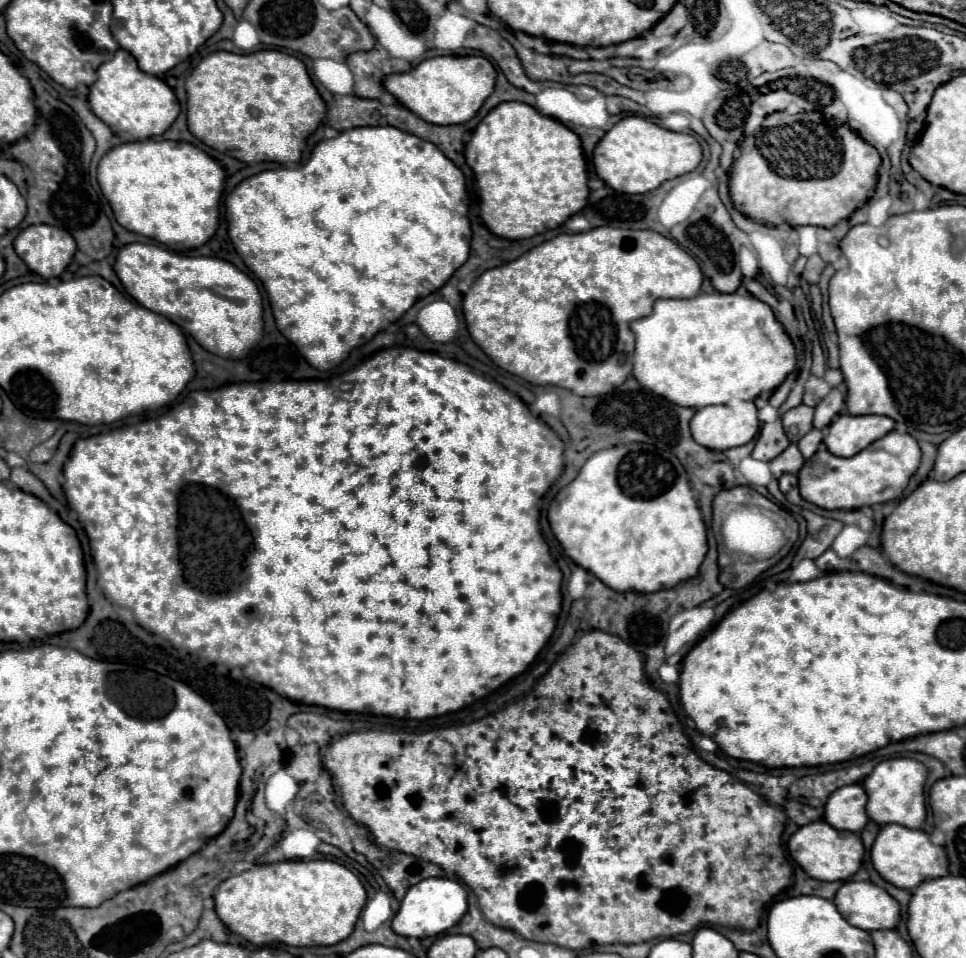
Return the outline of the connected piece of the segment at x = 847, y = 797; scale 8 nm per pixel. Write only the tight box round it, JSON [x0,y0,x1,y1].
[824,784,866,832]

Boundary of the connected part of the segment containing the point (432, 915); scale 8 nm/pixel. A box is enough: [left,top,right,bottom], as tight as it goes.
[392,878,468,938]

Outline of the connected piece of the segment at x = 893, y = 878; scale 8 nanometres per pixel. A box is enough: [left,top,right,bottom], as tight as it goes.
[870,824,948,890]

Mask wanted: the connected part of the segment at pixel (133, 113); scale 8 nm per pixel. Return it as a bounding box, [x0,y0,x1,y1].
[88,50,180,140]

